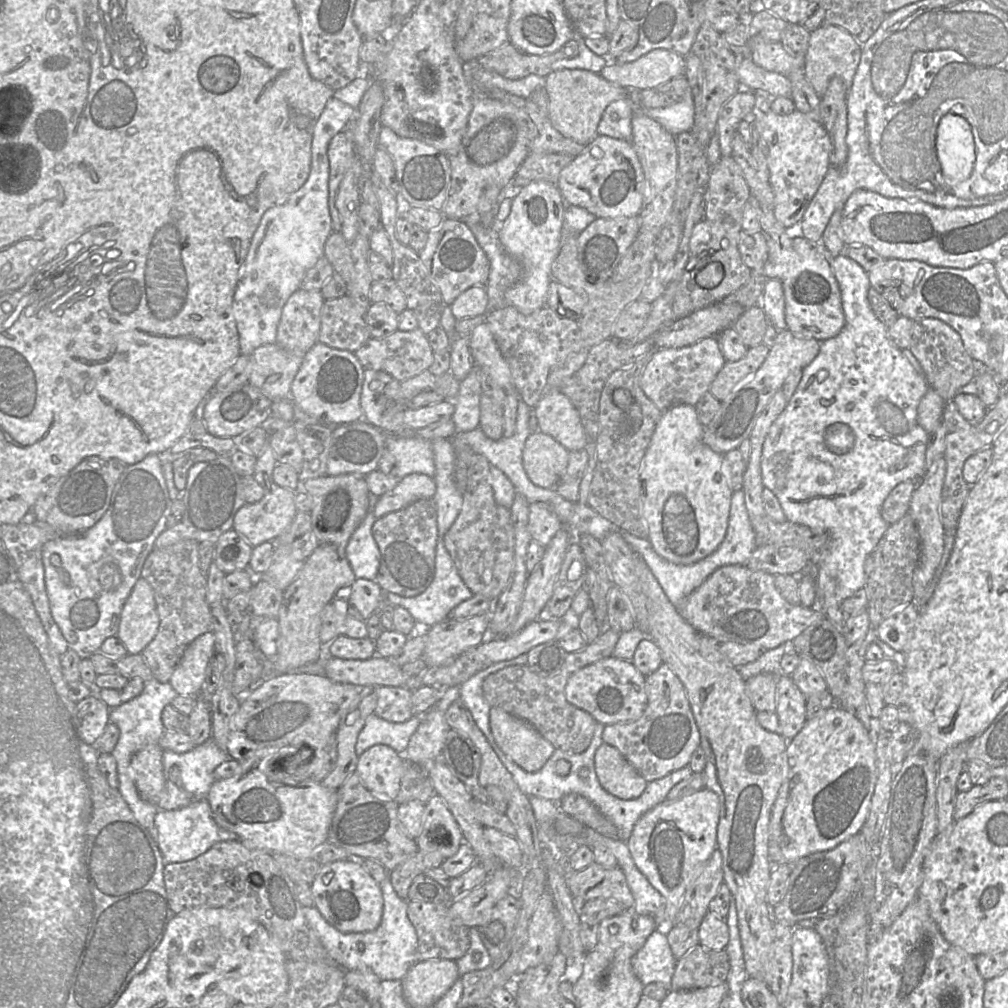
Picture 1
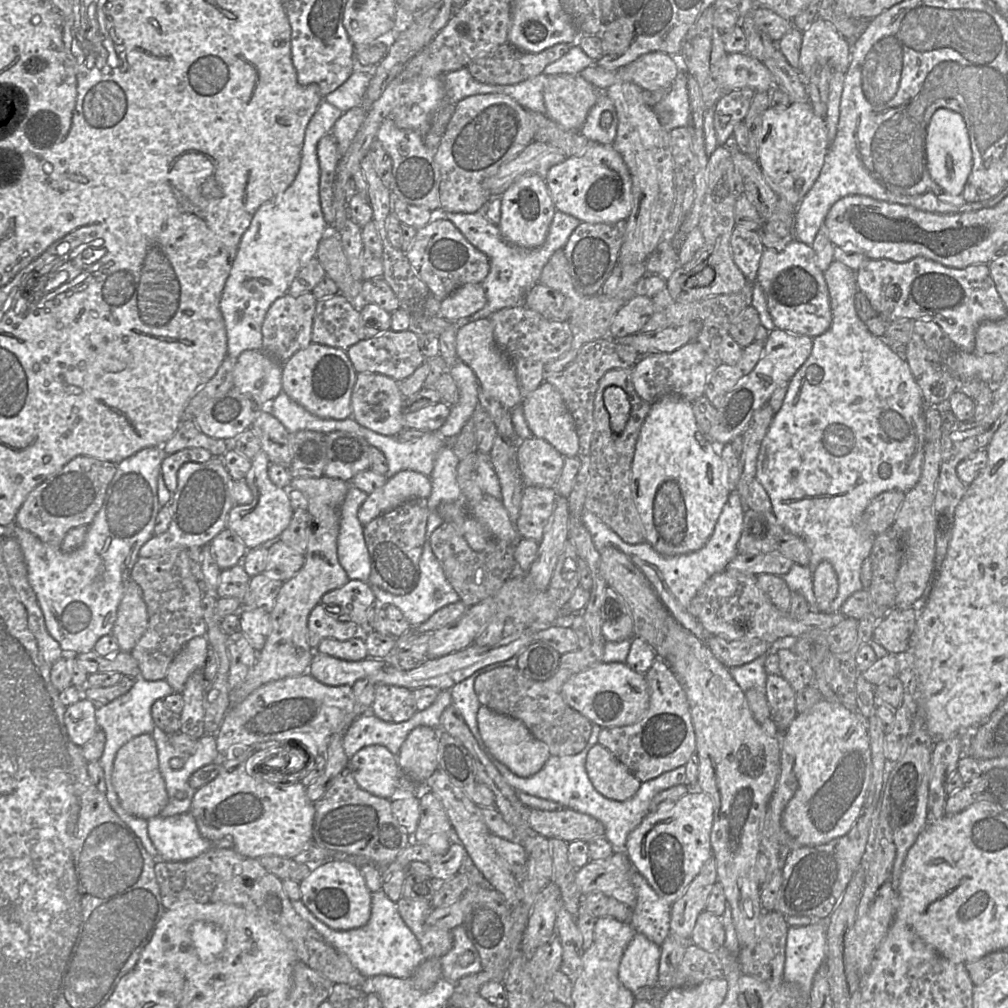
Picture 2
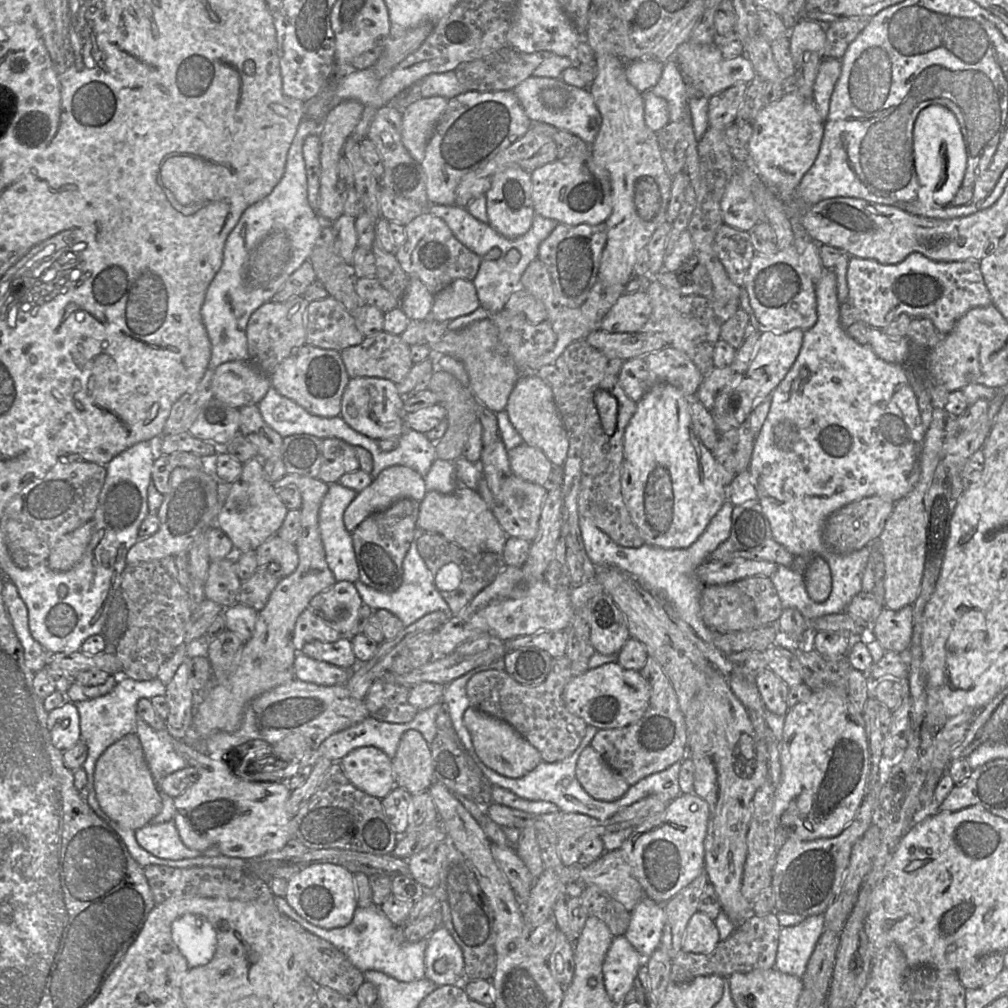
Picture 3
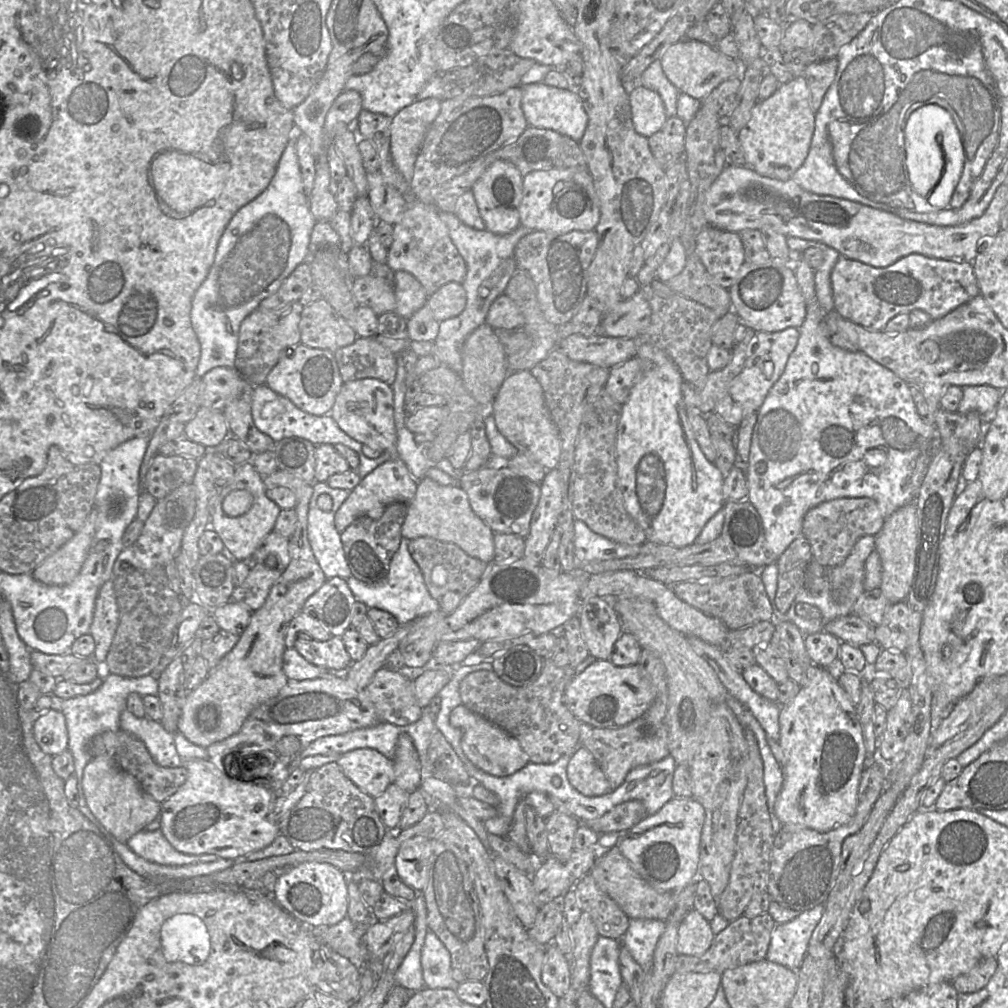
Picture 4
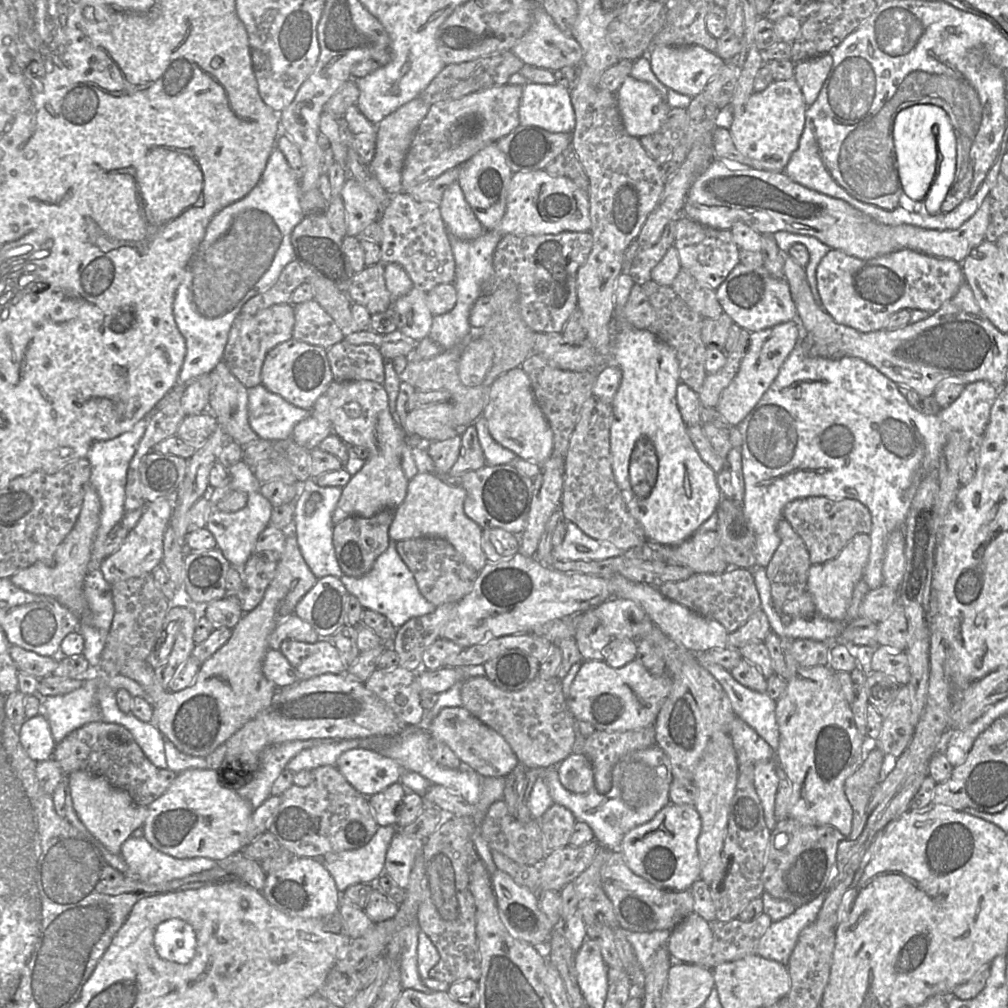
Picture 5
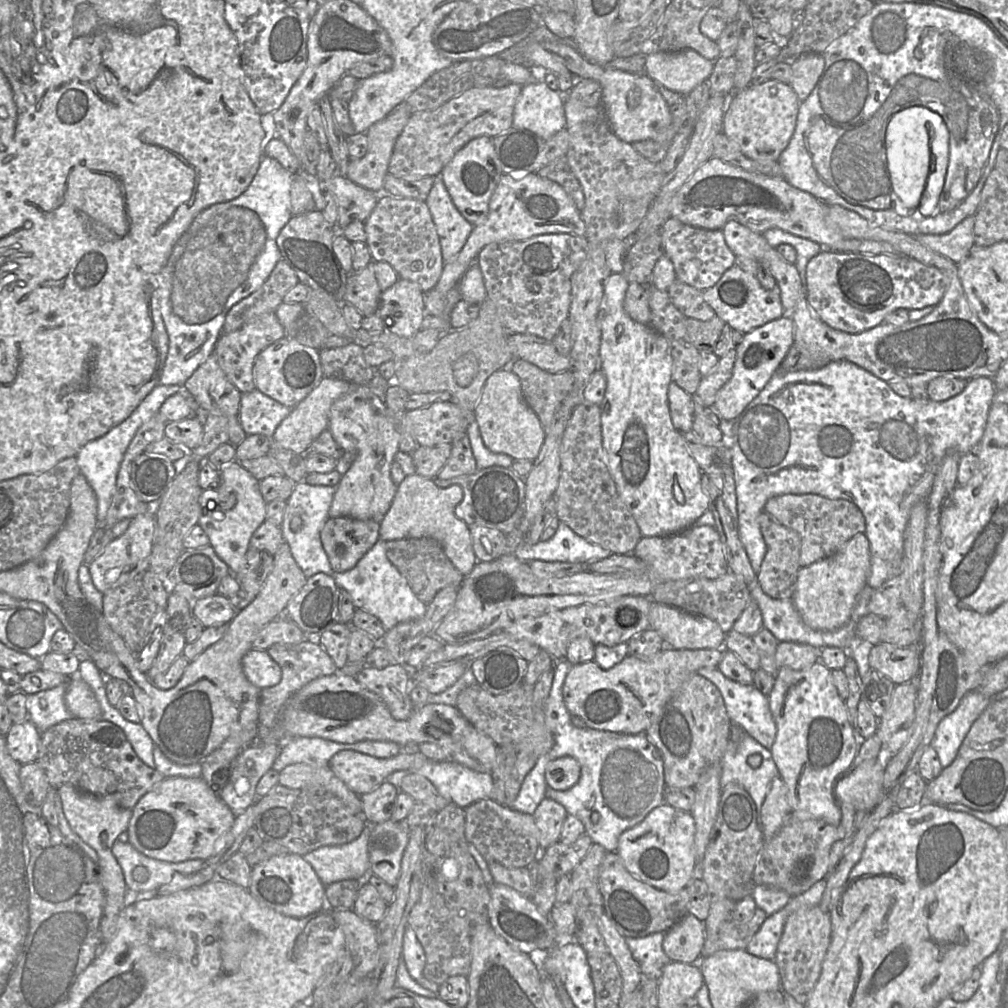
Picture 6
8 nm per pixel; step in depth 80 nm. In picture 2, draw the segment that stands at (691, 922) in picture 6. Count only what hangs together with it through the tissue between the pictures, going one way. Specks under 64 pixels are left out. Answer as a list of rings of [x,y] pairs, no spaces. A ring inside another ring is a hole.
[[[703,911],[697,918],[690,936],[691,944],[714,952],[724,946],[725,929],[721,918],[708,911]]]

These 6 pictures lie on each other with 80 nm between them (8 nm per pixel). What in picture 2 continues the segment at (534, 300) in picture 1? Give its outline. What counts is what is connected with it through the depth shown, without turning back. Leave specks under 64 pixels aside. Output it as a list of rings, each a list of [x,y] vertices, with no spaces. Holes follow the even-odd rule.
[[[537,175],[520,177],[499,198],[501,215],[498,228],[502,237],[510,244],[521,248],[541,246],[557,212],[545,179]]]

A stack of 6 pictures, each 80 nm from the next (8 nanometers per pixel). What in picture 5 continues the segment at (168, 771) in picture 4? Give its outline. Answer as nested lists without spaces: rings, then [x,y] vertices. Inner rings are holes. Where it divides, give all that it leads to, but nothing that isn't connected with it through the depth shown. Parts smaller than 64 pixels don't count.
[[[97,721],[88,723],[58,742],[52,753],[63,774],[86,771],[107,779],[113,786],[125,790],[133,801],[148,806],[171,786],[179,773],[156,767],[144,754],[133,735],[125,727]]]

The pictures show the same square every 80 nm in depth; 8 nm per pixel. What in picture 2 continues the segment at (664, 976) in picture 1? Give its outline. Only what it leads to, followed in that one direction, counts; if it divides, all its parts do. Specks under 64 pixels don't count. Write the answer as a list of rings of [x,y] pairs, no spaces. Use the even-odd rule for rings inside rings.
[[[636,933],[620,962],[620,982],[632,992],[644,986],[656,987],[660,956],[661,946]]]

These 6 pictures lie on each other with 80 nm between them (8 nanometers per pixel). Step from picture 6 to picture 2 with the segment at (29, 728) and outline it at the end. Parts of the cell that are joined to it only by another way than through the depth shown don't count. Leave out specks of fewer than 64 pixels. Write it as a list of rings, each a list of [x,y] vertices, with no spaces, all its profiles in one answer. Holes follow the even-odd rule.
[[[87,698],[68,706],[64,714],[64,726],[70,742],[82,747],[98,731],[95,712],[98,703]]]

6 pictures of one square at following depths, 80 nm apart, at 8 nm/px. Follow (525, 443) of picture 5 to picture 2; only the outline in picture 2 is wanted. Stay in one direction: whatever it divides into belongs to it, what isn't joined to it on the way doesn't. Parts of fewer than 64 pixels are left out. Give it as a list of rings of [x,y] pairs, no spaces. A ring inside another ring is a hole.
[[[544,381],[536,390],[522,399],[520,407],[532,436],[546,440],[565,458],[577,455],[579,438],[575,421],[555,386]]]

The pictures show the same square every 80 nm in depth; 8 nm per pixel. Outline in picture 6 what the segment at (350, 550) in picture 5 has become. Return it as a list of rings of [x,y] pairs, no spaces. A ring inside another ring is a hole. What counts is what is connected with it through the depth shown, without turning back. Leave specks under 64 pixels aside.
[[[329,517],[320,531],[322,546],[335,572],[354,568],[379,540],[379,522]]]

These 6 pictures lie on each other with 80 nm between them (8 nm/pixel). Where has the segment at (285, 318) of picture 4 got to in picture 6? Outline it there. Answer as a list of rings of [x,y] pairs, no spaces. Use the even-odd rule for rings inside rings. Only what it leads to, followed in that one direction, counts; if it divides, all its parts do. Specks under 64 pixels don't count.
[[[274,312],[261,314],[241,328],[222,334],[215,346],[218,363],[229,381],[242,393],[255,388],[253,379],[253,365],[258,354],[272,343],[286,337],[286,331],[278,321]]]

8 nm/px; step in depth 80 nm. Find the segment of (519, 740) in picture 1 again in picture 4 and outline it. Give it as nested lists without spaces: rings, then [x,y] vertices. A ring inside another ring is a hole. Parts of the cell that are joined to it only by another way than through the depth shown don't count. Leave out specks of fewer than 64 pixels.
[[[464,705],[457,706],[451,711],[449,722],[462,731],[461,748],[464,755],[484,772],[505,777],[514,774],[529,763],[529,757],[517,739]]]

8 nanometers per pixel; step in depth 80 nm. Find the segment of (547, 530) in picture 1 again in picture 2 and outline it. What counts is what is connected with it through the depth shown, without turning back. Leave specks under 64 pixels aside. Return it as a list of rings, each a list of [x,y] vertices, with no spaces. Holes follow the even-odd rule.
[[[525,485],[520,514],[514,523],[519,536],[540,542],[553,514],[558,494],[554,488]]]

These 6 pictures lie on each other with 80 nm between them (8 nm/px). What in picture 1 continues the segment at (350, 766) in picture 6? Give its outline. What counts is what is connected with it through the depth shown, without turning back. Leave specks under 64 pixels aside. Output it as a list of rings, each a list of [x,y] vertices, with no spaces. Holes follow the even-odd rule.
[[[376,744],[359,755],[355,773],[368,790],[395,801],[400,792],[403,762],[403,755],[390,746]]]

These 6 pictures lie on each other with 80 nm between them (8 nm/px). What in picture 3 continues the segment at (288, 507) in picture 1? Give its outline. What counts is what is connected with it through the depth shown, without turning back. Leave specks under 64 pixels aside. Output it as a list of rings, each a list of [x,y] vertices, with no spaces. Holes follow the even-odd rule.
[[[260,458],[243,463],[243,470],[237,481],[233,483],[219,481],[218,496],[221,510],[214,527],[221,529],[231,539],[235,548],[231,554],[234,563],[242,553],[256,551],[261,544],[276,535],[288,512],[278,497],[277,490],[266,479]],[[238,504],[243,504],[244,510],[236,510],[235,506]]]

